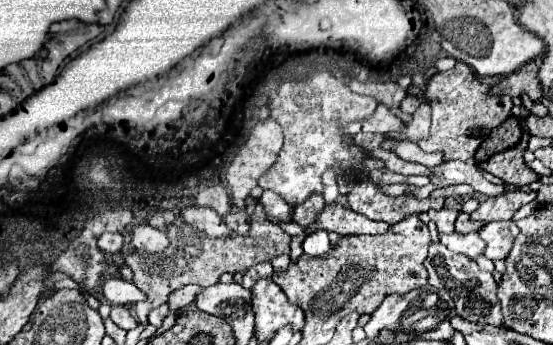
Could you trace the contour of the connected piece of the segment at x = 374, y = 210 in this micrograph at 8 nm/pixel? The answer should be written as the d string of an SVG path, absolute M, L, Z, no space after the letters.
M368 181L357 182L355 186L357 187L353 187L347 196L350 208L371 220L384 221L389 225L407 218L409 214L421 214L427 212L429 208L435 210L443 208L443 198L425 198L425 200L417 200L413 196L389 198L378 186Z

